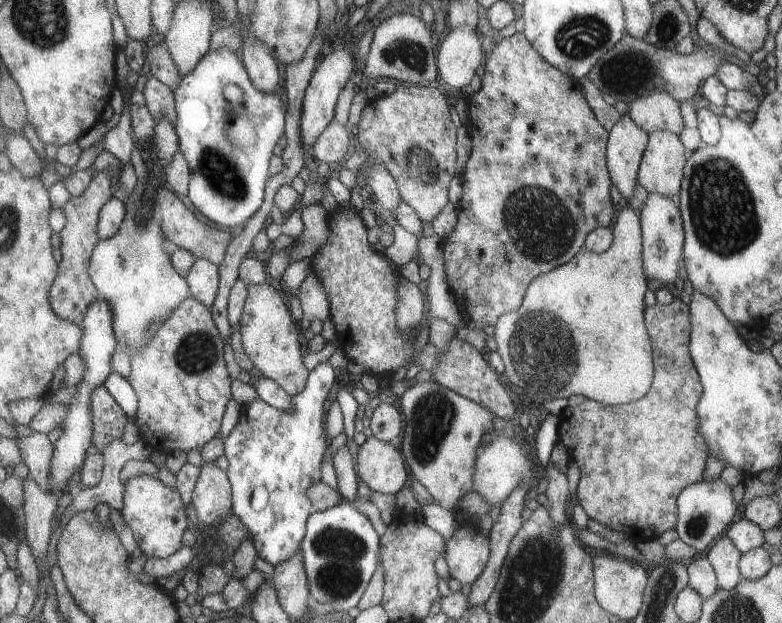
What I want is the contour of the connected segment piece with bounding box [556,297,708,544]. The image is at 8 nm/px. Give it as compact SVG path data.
M674 297L671 303L655 303L645 310L645 328L650 338L652 362L657 364L657 374L651 382L651 406L647 416L647 394L641 402L631 404L605 405L584 396L567 397L567 406L558 414L556 426L558 441L563 444L569 460L579 464L581 478L576 486L576 497L588 518L604 524L607 528L623 532L633 544L655 539L667 528L676 525L676 498L681 490L697 480L705 468L707 443L697 430L695 404L703 396L703 386L697 374L695 363L689 358L689 312L687 304Z

